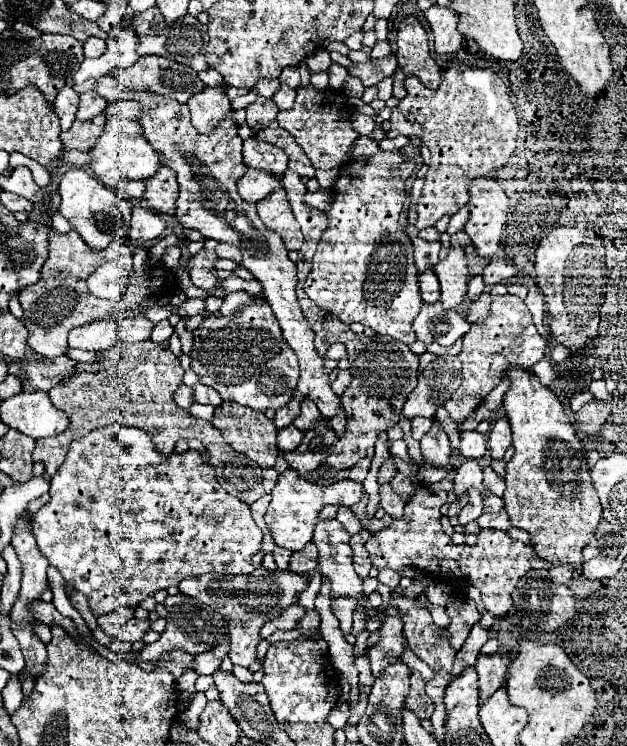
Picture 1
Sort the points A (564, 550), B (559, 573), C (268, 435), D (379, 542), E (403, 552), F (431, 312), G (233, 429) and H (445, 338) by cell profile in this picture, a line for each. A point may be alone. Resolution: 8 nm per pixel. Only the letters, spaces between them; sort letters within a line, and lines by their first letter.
A
B
C G
D E
F H

